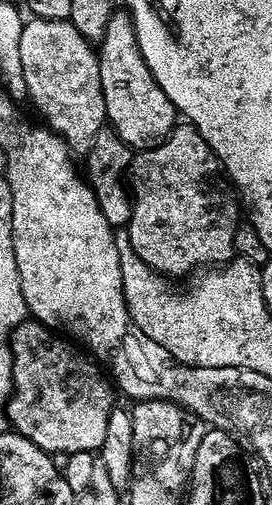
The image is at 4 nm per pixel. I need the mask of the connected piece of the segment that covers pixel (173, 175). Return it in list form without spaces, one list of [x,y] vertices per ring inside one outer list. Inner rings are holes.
[[[180,123],[171,131],[169,138],[165,138],[165,142],[136,151],[132,155],[129,191],[131,220],[125,231],[133,250],[152,272],[176,278],[186,272],[194,273],[204,266],[222,266],[236,255],[234,235],[241,223],[240,201],[209,142],[205,142],[205,138],[201,138],[201,134],[191,124]]]

